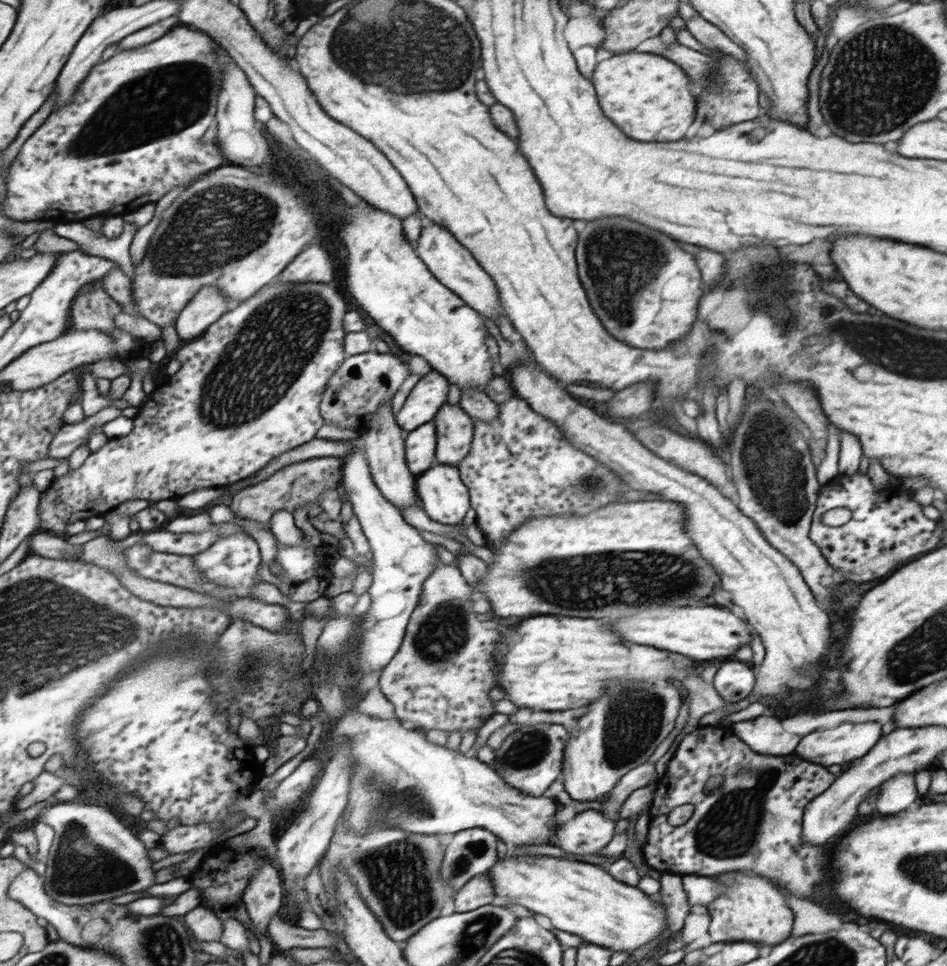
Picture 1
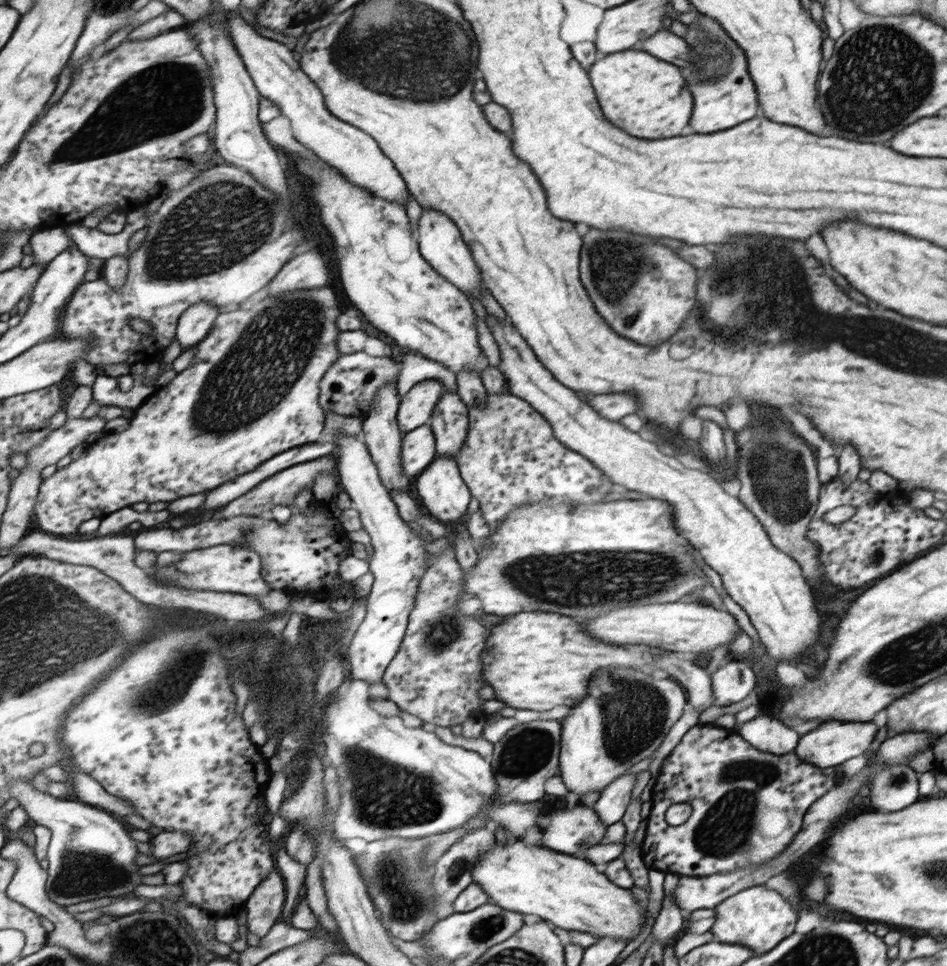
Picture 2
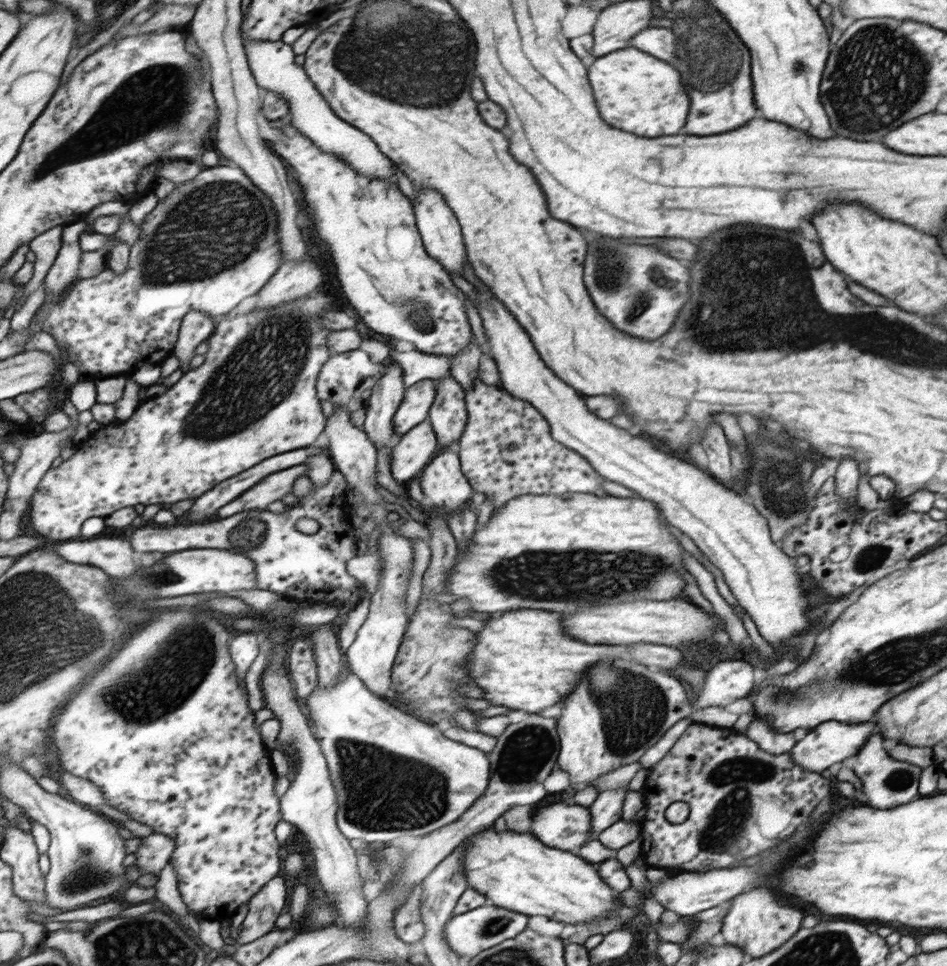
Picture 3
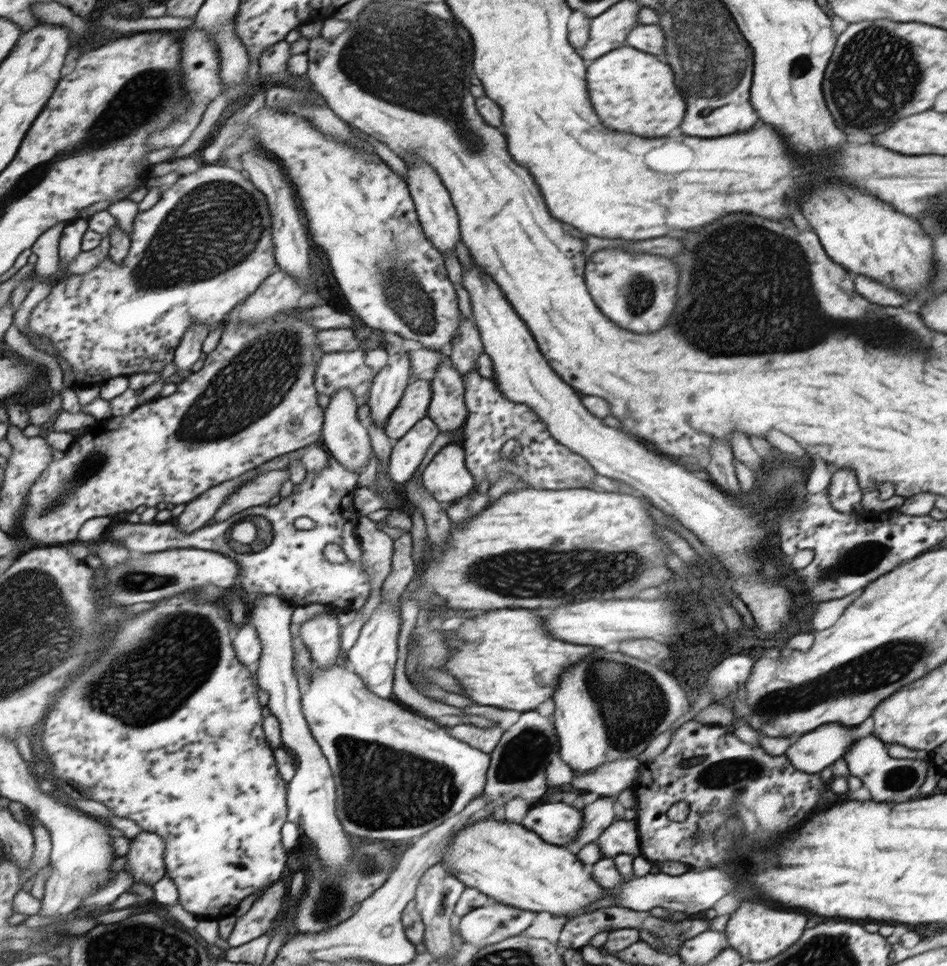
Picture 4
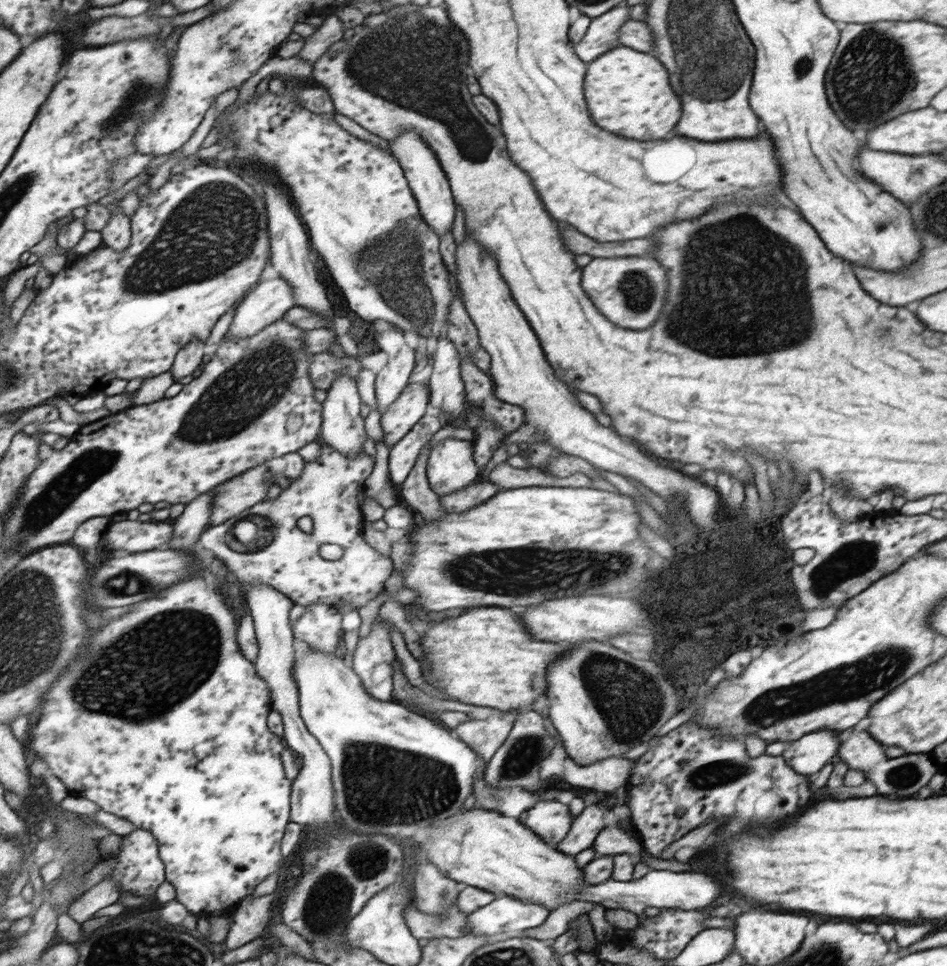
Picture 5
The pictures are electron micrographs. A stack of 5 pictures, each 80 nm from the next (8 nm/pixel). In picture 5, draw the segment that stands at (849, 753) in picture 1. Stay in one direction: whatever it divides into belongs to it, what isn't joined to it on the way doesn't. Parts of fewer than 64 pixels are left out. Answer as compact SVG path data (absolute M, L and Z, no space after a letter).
M821 730L817 734L805 734L797 742L791 742L781 754L796 774L813 774L823 768L837 752L839 740L833 730Z

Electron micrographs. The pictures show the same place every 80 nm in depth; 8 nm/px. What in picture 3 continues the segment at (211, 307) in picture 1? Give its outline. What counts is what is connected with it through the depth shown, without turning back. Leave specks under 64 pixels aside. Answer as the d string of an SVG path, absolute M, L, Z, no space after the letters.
M193 311L184 318L175 348L179 360L190 366L197 364L199 359L195 354L195 350L201 342L208 341L209 337L215 332L216 319L214 316L201 311Z

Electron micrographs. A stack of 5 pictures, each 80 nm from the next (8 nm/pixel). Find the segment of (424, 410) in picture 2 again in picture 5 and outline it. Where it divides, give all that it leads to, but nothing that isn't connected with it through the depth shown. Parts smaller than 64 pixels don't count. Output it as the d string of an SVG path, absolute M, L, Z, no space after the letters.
M409 383L400 396L380 415L384 444L395 445L401 437L412 430L428 403L430 392L424 383Z

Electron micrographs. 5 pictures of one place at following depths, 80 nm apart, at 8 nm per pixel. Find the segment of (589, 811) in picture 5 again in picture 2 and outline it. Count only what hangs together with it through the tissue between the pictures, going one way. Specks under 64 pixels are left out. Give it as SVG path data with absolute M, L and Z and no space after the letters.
M625 774L600 791L599 798L591 808L596 811L605 826L620 820L625 807L630 801L631 789L634 787L637 776L641 774Z

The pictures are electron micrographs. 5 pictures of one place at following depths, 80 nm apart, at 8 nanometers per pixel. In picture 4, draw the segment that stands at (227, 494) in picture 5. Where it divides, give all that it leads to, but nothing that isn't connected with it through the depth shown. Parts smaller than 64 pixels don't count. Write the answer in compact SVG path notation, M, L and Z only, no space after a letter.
M273 470L273 472L265 472L261 476L256 476L253 482L249 482L247 486L239 488L229 502L225 502L225 506L221 506L221 510L217 512L217 522L225 522L229 518L236 517L243 510L254 507L268 505L268 503L279 495L283 484L291 478L291 472L285 470Z

